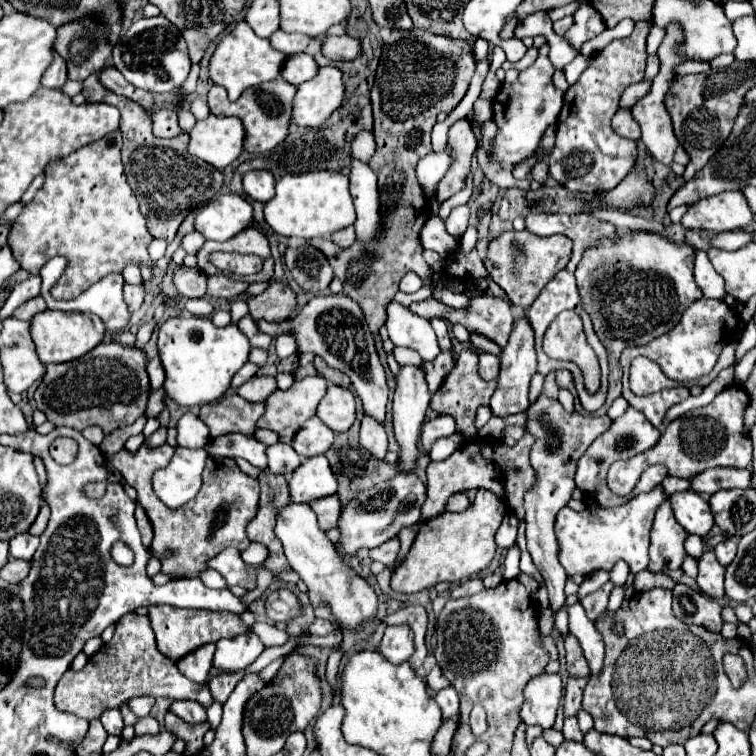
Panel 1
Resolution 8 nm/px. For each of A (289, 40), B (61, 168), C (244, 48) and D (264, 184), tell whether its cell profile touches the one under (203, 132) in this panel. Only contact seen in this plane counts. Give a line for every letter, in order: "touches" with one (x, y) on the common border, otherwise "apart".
A: apart
B: apart
C: apart
D: apart

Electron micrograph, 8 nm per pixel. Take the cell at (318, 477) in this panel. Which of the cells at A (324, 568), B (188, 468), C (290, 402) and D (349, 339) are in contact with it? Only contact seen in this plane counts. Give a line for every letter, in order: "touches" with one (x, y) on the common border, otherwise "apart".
A: touches (298, 502)
B: apart
C: apart
D: apart

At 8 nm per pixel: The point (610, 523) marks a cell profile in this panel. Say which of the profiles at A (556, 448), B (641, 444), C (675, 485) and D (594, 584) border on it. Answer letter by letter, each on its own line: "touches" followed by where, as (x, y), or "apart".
A: touches (557, 541)
B: touches (614, 506)
C: touches (663, 489)
D: touches (597, 570)

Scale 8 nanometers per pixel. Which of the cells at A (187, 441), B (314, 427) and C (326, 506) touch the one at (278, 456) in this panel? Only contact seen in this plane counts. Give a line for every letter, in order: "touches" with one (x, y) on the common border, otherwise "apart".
A: apart
B: touches (296, 451)
C: apart

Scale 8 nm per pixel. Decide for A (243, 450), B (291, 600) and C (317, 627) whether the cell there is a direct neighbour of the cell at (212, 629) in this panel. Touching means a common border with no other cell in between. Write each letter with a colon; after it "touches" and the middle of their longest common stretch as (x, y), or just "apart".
A: apart
B: apart
C: apart

